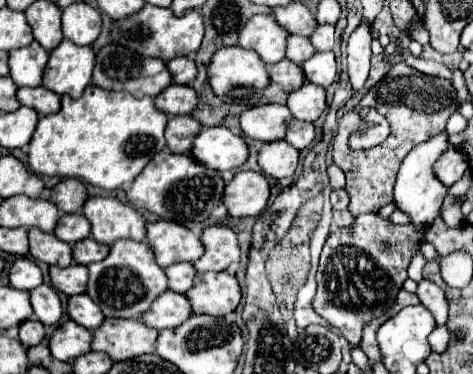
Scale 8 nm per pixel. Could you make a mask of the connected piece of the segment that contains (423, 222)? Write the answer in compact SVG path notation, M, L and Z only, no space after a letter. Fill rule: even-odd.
M441 132L433 138L429 138L427 142L421 142L419 146L415 146L405 156L405 160L399 168L399 176L397 176L397 184L395 184L395 204L403 212L407 212L411 216L411 222L421 230L431 226L431 222L437 218L437 214L443 206L443 198L447 196L447 188L443 186L443 182L439 182L439 178L435 176L435 170L433 170L433 164L447 148L449 148L449 136L447 136L447 132Z

